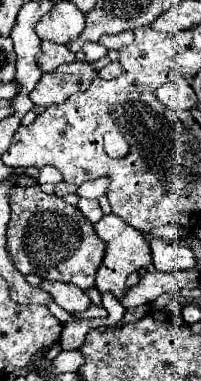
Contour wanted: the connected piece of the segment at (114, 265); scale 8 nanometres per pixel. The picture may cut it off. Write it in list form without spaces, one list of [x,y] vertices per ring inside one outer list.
[[[112,213],[104,215],[98,223],[94,223],[94,231],[106,243],[104,261],[102,261],[102,267],[98,269],[98,275],[96,275],[96,289],[100,293],[112,293],[118,299],[120,293],[124,293],[124,289],[126,289],[128,275],[132,271],[144,269],[144,267],[148,267],[152,263],[148,241],[144,239],[144,235],[140,231],[132,229],[130,225],[126,225],[120,217],[116,217]]]

